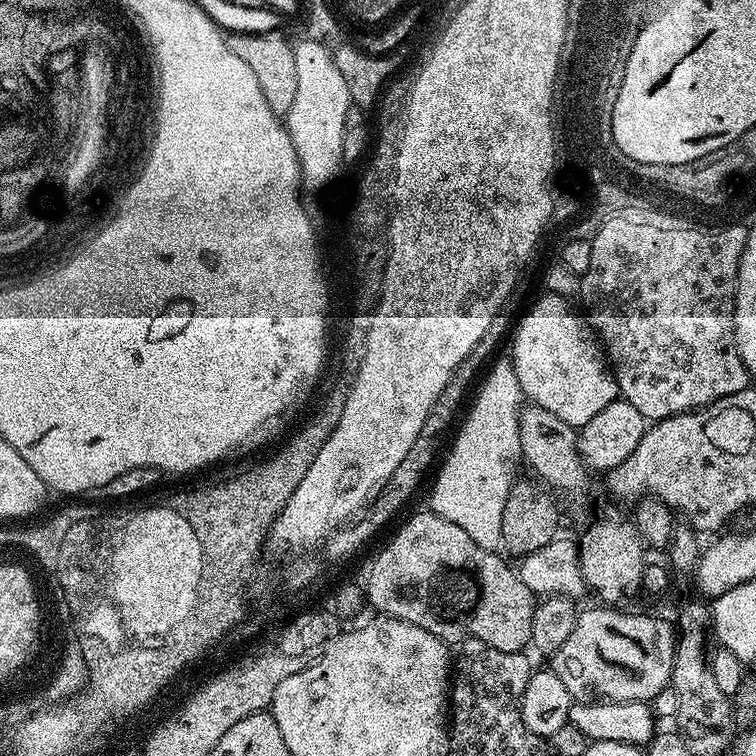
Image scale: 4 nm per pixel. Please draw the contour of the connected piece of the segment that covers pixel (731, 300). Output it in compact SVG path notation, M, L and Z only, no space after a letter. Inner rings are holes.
M632 224L632 230L638 234L630 234L630 240L618 240L618 244L622 248L616 248L612 252L612 256L608 256L608 268L598 268L600 274L594 276L594 268L586 270L583 276L580 277L580 291L578 293L579 307L582 309L583 315L586 317L589 325L594 329L605 353L607 363L610 365L612 375L616 378L616 385L620 388L620 396L626 402L630 402L630 406L634 406L634 410L638 410L638 414L644 416L645 421L655 422L665 420L671 416L677 416L683 412L690 412L693 408L704 408L707 404L713 404L716 400L726 398L730 394L738 394L738 390L749 387L750 377L746 366L742 362L742 358L738 354L738 346L736 345L736 327L734 326L734 310L736 309L736 279L738 278L738 270L740 269L740 259L744 253L744 247L748 241L748 228L743 224L733 224L724 230L684 230L682 232L660 232L660 228L636 228L636 224Z

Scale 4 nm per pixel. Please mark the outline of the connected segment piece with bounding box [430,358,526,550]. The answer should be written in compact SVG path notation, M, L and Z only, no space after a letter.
M511 359L498 361L489 370L432 488L431 511L466 530L480 548L496 550L502 544L502 510L514 483L512 463L521 459L520 410L525 400Z

